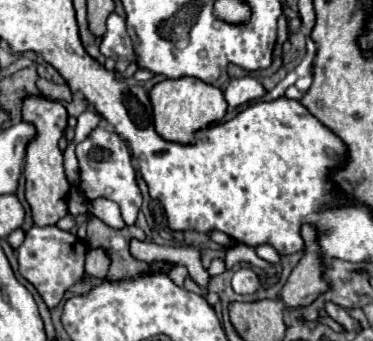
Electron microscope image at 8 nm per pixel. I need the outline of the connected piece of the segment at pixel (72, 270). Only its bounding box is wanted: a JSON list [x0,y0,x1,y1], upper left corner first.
[16,226,88,308]

